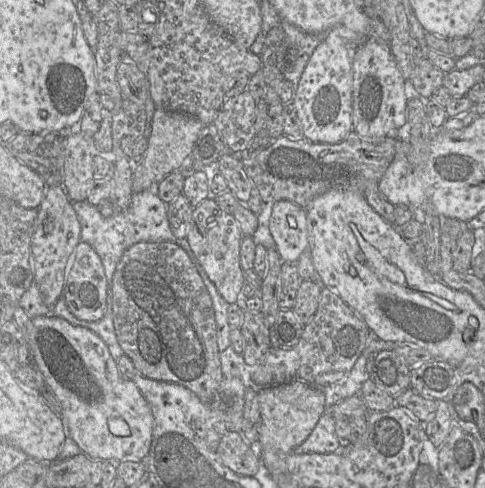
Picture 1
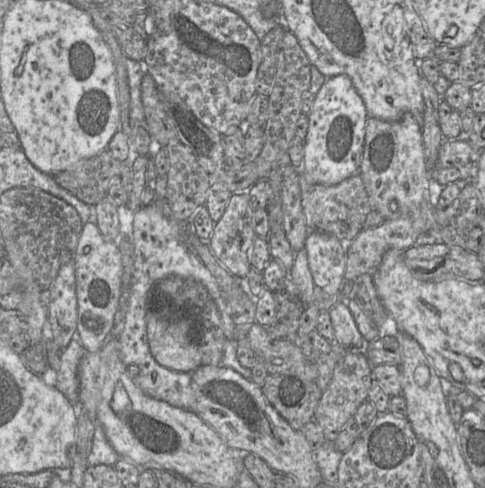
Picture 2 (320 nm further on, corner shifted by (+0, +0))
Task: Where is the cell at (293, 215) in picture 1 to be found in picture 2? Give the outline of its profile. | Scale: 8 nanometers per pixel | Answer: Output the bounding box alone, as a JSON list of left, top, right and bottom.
[303,231,347,294]

